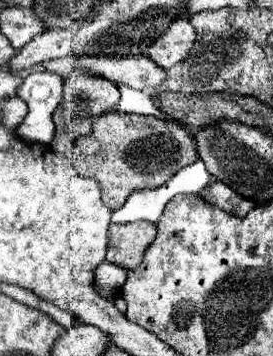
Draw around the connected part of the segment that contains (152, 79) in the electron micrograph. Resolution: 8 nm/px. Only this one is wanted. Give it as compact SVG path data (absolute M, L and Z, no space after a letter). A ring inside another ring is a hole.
M145 55L137 57L61 57L43 63L43 69L59 73L63 79L69 71L85 69L97 77L111 79L117 85L129 85L133 89L155 89L167 79L167 71L157 67L153 59Z

